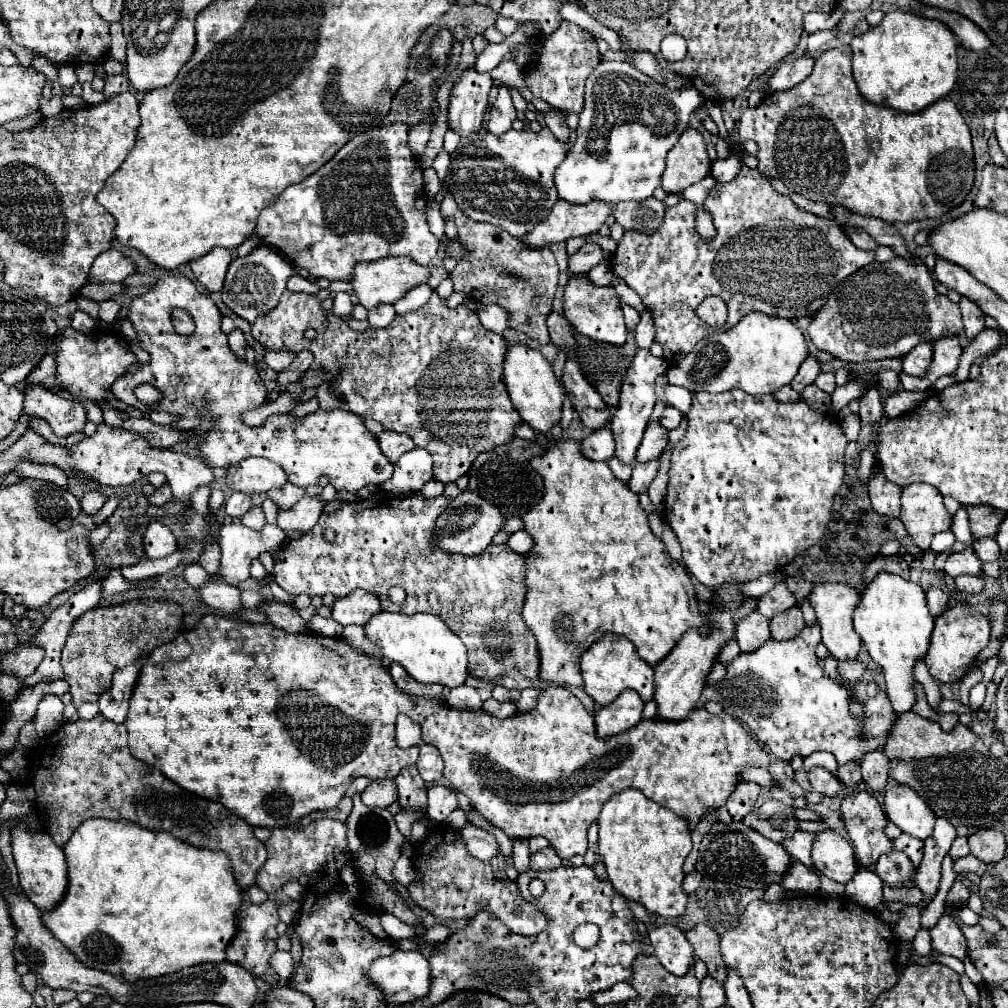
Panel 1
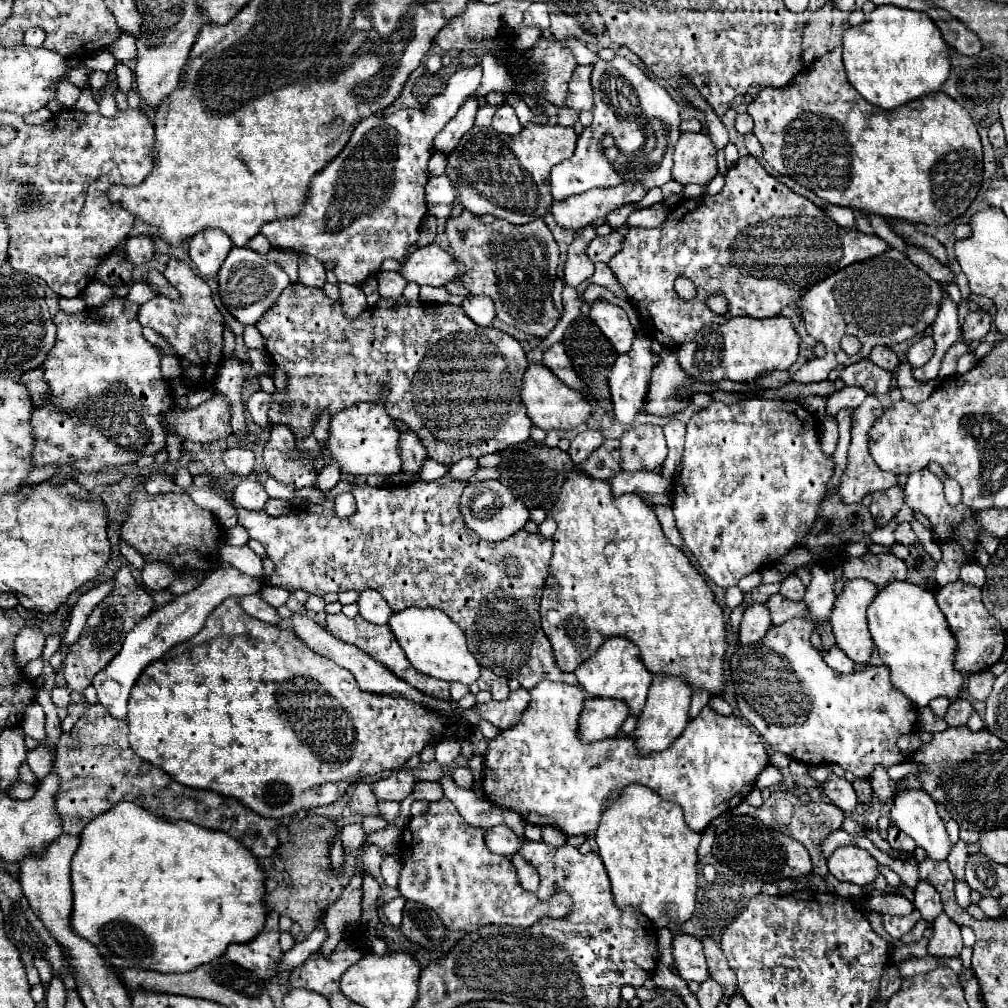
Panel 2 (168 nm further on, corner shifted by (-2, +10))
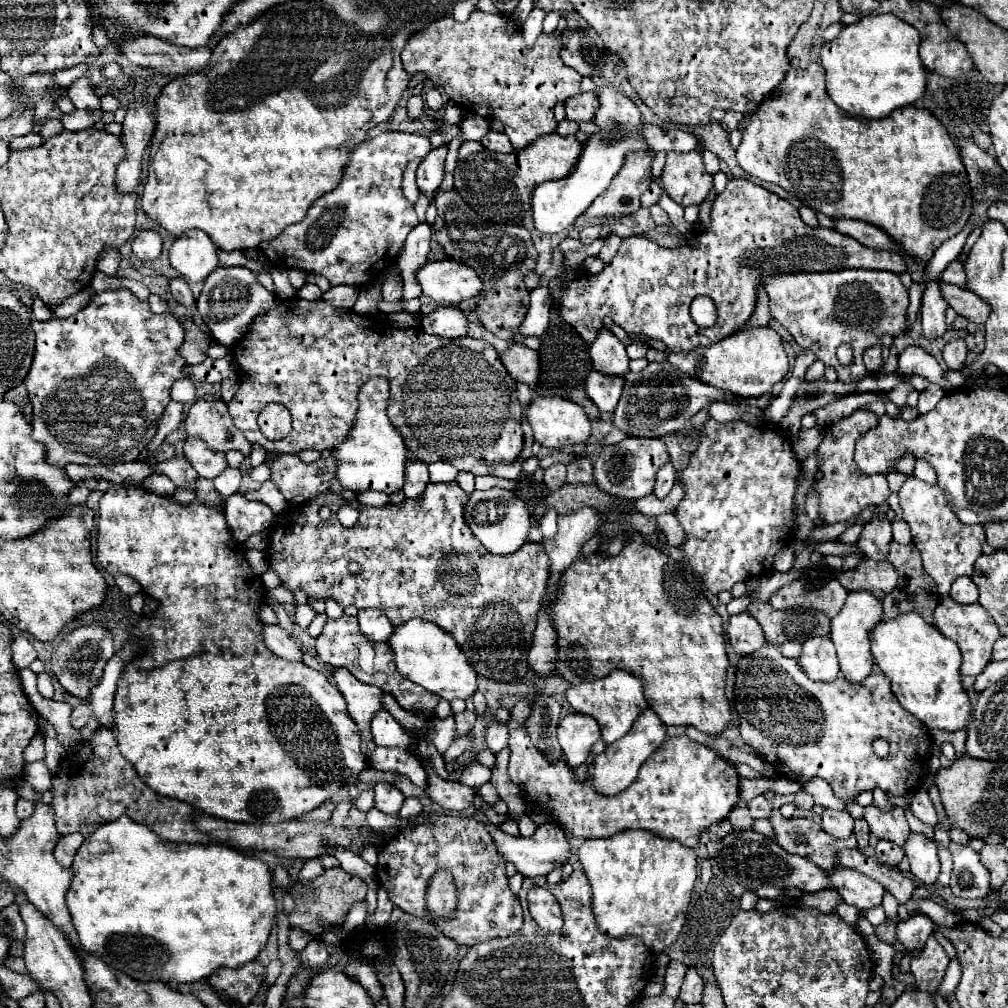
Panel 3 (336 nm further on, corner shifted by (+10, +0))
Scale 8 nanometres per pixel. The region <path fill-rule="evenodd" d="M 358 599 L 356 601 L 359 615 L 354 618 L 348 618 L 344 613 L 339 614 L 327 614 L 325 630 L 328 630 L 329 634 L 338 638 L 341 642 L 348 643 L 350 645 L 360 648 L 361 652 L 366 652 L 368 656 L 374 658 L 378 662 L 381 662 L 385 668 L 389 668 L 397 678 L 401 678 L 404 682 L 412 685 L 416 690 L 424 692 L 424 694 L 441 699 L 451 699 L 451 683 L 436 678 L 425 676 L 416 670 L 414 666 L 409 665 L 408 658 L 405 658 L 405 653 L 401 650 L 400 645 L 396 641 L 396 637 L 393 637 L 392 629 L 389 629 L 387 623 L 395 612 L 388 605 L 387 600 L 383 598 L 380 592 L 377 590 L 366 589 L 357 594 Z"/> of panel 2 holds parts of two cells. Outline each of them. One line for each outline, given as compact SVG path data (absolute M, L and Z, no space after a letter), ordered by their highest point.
M366 589L357 596L359 615L371 624L387 625L390 617L395 614L387 600L377 590Z
M339 612L339 614L327 614L325 630L328 630L329 634L338 638L341 642L360 648L361 652L366 652L368 656L381 662L383 666L389 668L397 678L408 682L408 684L412 685L416 690L420 690L420 692L424 692L424 694L432 697L451 699L451 683L425 676L425 674L416 670L414 666L409 665L408 658L405 658L404 651L401 650L400 645L398 645L396 637L393 637L392 629L389 629L388 625L371 624L371 622L367 622L367 620L364 620L360 615L354 618L348 618L344 613Z

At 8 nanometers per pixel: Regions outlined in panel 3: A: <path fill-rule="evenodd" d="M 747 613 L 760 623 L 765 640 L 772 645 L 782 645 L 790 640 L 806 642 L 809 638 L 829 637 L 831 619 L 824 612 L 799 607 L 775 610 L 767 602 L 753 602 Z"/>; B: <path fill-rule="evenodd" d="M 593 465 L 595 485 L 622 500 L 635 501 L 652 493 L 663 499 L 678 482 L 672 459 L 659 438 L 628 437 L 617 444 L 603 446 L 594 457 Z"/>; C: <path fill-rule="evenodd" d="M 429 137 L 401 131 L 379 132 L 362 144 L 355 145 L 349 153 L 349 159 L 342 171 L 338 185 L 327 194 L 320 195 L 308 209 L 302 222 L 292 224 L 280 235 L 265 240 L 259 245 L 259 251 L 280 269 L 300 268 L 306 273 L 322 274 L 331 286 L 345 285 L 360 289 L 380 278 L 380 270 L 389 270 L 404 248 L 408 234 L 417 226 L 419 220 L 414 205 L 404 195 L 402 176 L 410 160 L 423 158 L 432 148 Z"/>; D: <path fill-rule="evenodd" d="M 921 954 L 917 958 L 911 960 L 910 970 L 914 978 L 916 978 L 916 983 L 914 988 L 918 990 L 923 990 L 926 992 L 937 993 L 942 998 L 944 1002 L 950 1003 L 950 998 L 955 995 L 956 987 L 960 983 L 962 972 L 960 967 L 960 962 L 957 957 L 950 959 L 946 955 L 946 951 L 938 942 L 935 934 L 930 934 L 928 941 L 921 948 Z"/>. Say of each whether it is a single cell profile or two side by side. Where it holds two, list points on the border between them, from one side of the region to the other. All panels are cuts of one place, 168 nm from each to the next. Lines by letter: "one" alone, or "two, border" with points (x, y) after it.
A: one
B: two, border (668, 458), (655, 474), (653, 492)
C: one
D: two, border (950, 959), (941, 982), (937, 987), (937, 992)

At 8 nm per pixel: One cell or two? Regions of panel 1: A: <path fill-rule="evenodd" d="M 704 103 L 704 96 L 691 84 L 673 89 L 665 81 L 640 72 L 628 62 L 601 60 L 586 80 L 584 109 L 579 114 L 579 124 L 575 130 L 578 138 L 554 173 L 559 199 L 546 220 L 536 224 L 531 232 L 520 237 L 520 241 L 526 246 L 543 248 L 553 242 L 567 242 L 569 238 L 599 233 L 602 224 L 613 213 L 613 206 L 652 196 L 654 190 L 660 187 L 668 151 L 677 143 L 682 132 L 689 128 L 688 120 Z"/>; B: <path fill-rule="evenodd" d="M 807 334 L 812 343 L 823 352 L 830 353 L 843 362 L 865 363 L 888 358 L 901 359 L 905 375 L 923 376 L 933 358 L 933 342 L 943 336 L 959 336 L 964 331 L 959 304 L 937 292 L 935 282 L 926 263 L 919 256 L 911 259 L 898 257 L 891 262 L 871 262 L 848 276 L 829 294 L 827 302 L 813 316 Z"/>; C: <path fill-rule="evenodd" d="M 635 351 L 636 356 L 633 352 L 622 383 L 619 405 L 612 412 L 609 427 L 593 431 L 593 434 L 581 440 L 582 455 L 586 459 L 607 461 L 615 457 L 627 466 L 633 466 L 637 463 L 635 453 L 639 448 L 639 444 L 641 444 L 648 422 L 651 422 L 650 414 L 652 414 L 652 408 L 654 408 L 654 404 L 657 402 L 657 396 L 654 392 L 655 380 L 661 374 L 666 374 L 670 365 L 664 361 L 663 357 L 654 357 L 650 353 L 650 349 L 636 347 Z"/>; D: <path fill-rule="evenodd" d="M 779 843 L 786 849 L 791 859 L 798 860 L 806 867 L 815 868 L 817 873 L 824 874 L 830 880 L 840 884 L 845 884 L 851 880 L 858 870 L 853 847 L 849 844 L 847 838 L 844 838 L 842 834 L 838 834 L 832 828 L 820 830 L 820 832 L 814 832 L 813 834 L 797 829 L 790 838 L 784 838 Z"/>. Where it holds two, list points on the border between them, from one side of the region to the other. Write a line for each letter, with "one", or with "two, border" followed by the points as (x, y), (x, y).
A: two, border (559, 199), (561, 198), (576, 204), (587, 203), (592, 200), (602, 200), (612, 207)
B: two, border (932, 343), (929, 341), (917, 343), (901, 359)
C: two, border (609, 427), (615, 444), (615, 456)
D: two, border (813, 834), (813, 842), (810, 848), (813, 866)

